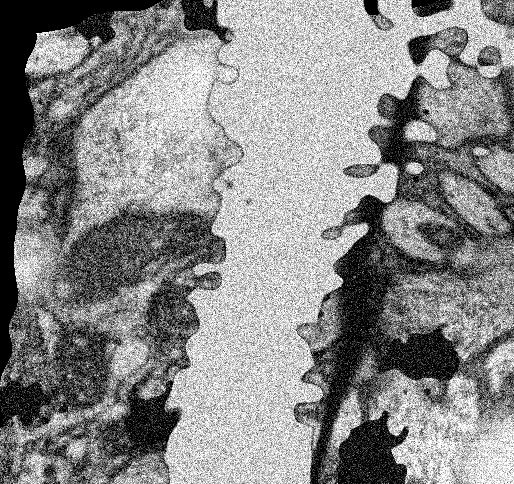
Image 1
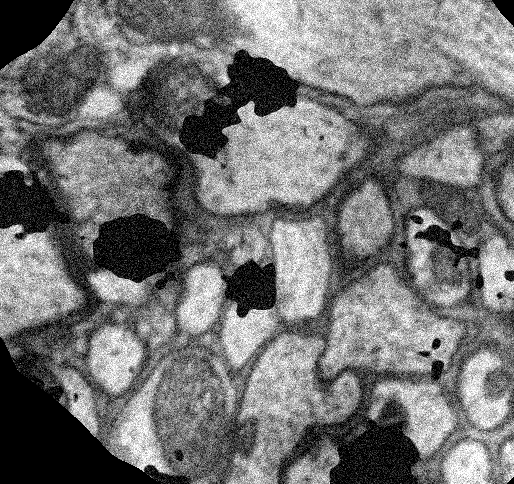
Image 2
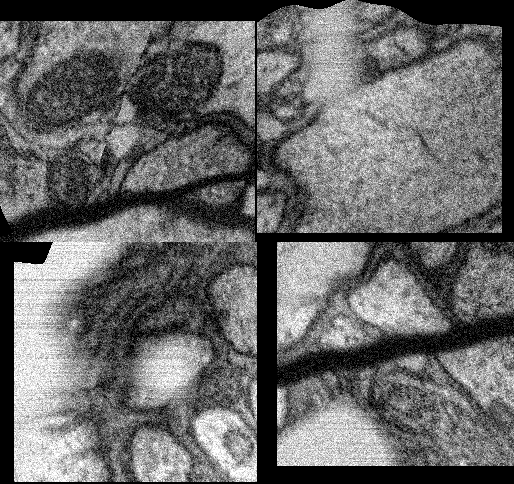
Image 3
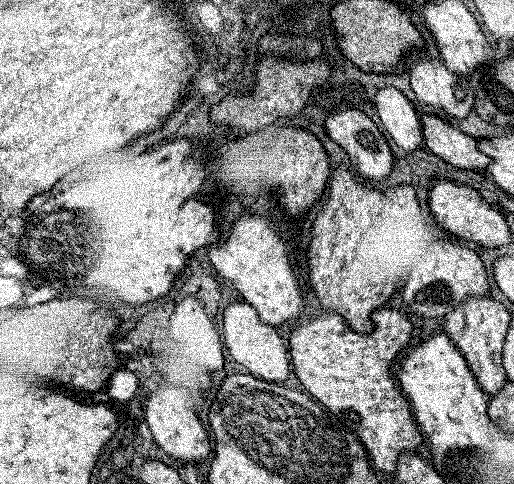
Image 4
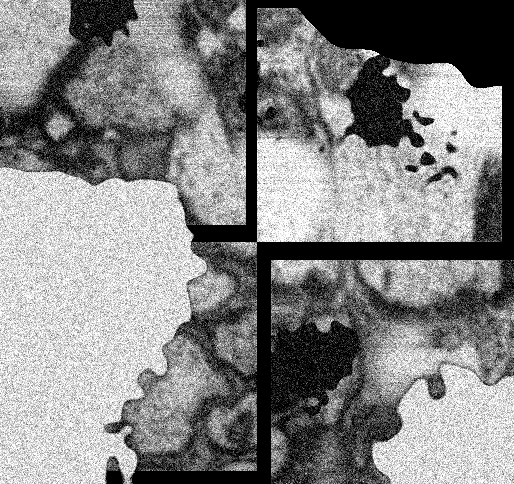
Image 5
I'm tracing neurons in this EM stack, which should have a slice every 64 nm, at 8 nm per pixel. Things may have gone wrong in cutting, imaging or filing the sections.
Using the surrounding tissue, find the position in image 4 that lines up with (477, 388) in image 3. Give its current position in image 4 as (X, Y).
(333, 397)

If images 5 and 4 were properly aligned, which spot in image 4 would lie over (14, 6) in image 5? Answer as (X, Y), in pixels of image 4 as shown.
(28, 469)

